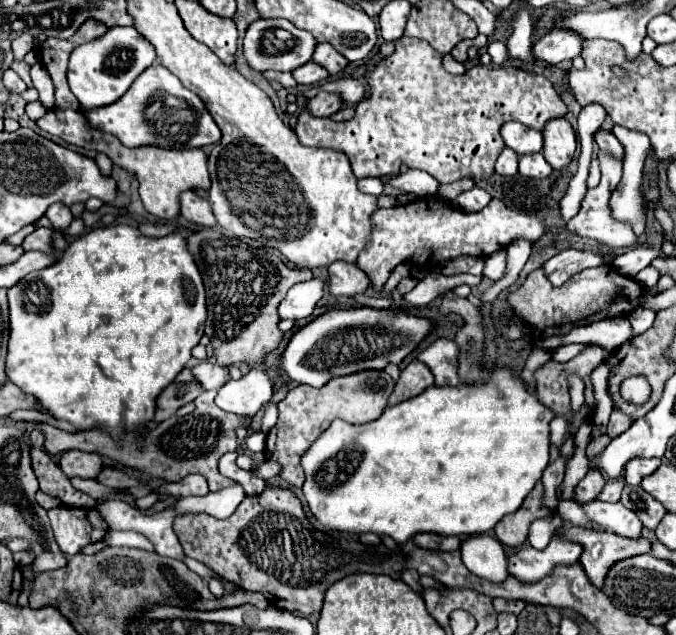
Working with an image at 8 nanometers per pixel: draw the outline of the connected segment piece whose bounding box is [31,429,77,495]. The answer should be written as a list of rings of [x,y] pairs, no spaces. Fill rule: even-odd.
[[[33,429],[31,431],[31,461],[33,461],[33,471],[39,479],[39,489],[43,493],[59,493],[59,491],[77,491],[69,477],[59,469],[59,465],[43,451],[43,431]]]

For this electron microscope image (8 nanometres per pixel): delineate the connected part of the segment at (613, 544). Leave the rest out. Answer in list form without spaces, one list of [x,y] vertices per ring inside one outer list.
[[[569,527],[563,537],[569,537],[569,541],[581,543],[581,563],[585,573],[589,575],[591,583],[601,589],[605,581],[605,573],[609,573],[611,565],[617,561],[623,561],[633,555],[651,553],[651,545],[647,539],[625,539],[615,533],[599,533],[585,527]]]

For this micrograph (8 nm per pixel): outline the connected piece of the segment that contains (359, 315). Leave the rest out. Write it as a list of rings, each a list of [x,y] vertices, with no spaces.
[[[333,309],[317,317],[309,325],[297,329],[291,337],[285,353],[277,359],[277,367],[283,369],[293,381],[311,387],[321,387],[333,377],[375,369],[383,371],[389,363],[399,365],[419,343],[431,333],[433,323],[427,317],[409,313],[407,309]]]

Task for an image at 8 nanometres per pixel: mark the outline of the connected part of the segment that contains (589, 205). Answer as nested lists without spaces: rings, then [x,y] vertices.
[[[597,151],[597,159],[601,163],[601,181],[595,189],[589,189],[585,193],[585,199],[581,203],[579,213],[565,223],[565,229],[573,235],[579,235],[579,237],[593,237],[593,239],[597,239],[601,243],[607,243],[611,247],[631,247],[637,241],[635,233],[631,231],[631,227],[627,223],[615,221],[611,217],[611,209],[609,209],[609,197],[621,181],[621,161],[617,161],[617,157],[609,157],[607,153],[601,153],[601,151]]]

